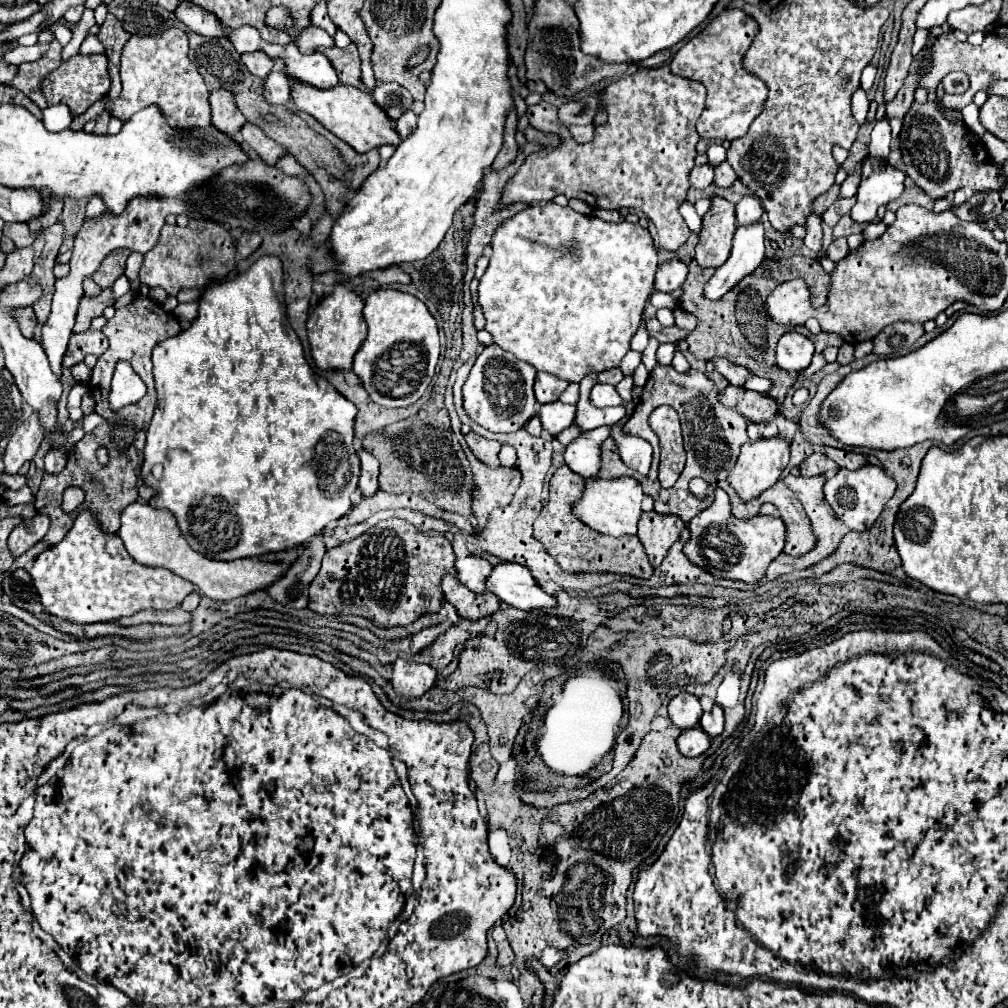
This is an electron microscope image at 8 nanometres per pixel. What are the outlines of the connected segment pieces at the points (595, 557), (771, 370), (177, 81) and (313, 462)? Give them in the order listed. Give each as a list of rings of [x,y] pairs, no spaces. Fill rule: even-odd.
[[[562,466],[554,472],[554,476],[550,480],[550,500],[540,510],[540,514],[534,522],[536,540],[560,564],[560,568],[566,574],[612,572],[612,574],[626,574],[626,576],[644,578],[644,580],[650,578],[654,570],[652,570],[648,556],[636,536],[614,538],[614,536],[598,534],[596,530],[588,528],[584,522],[580,522],[574,516],[572,506],[580,500],[582,490],[584,490],[584,482],[580,482],[580,476],[574,476],[574,472],[568,466]]]
[[[690,234],[688,242],[684,242],[676,252],[664,252],[658,250],[658,254],[664,260],[680,260],[686,262],[688,266],[688,276],[684,282],[684,294],[680,296],[680,308],[686,312],[692,312],[694,316],[698,316],[698,326],[712,326],[708,330],[696,328],[686,342],[692,344],[692,354],[698,360],[706,360],[712,356],[724,356],[728,358],[732,364],[744,366],[748,368],[752,374],[768,378],[772,382],[772,388],[766,392],[766,396],[770,396],[772,400],[776,400],[778,404],[784,402],[788,390],[794,386],[794,382],[798,380],[796,372],[784,372],[778,368],[776,364],[776,342],[782,334],[790,332],[792,328],[786,326],[778,326],[772,322],[772,318],[766,314],[766,298],[768,294],[782,282],[794,280],[794,278],[802,278],[808,286],[810,286],[811,304],[814,308],[824,305],[826,298],[828,298],[828,280],[830,276],[824,272],[824,268],[820,264],[816,264],[816,260],[808,258],[808,256],[792,256],[792,258],[782,258],[780,262],[770,262],[764,260],[764,264],[760,268],[754,270],[754,274],[746,276],[736,288],[732,288],[722,300],[718,302],[708,302],[702,296],[702,288],[706,284],[706,280],[714,274],[714,270],[702,270],[696,260],[694,260],[694,246],[698,242],[696,234]],[[768,262],[772,264],[772,268],[768,268]]]
[[[170,28],[160,36],[132,36],[122,48],[120,78],[120,96],[116,100],[104,98],[104,112],[112,118],[126,122],[134,112],[154,104],[164,112],[164,120],[172,128],[200,128],[210,124],[210,92],[196,66],[188,60],[188,38],[180,28]]]
[[[264,256],[254,262],[244,274],[238,274],[226,282],[212,282],[200,298],[198,318],[192,326],[180,332],[176,338],[168,338],[154,348],[154,378],[158,392],[158,406],[146,434],[142,480],[144,484],[156,488],[156,496],[148,502],[152,508],[170,510],[186,538],[186,542],[210,560],[238,560],[262,554],[276,554],[290,550],[308,542],[312,536],[322,534],[322,530],[332,522],[342,518],[352,508],[352,496],[358,488],[360,458],[352,446],[354,440],[354,416],[356,406],[340,396],[324,378],[316,376],[308,366],[302,344],[288,324],[284,308],[284,286],[282,286],[282,264],[276,256]]]

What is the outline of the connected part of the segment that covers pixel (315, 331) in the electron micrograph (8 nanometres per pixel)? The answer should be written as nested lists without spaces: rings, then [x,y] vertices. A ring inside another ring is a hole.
[[[336,286],[308,318],[308,342],[312,346],[312,358],[320,370],[352,370],[354,354],[360,342],[366,340],[366,322],[362,318],[362,298],[344,286]]]

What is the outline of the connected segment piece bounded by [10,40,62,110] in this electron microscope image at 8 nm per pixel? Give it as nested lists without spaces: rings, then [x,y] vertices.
[[[54,40],[54,42],[50,44],[48,54],[46,54],[44,58],[36,60],[36,62],[30,62],[30,64],[20,64],[14,80],[10,82],[10,86],[22,90],[28,98],[32,98],[32,102],[36,102],[40,110],[46,108],[46,100],[44,100],[44,96],[40,94],[38,84],[44,80],[44,76],[46,76],[50,70],[54,70],[54,68],[58,68],[58,66],[62,64],[60,52],[62,52],[62,46]]]

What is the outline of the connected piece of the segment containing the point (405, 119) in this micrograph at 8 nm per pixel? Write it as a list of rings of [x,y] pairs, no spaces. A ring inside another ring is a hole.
[[[412,110],[404,112],[404,116],[400,116],[400,120],[396,120],[396,130],[398,130],[398,134],[400,134],[402,140],[408,138],[408,136],[414,132],[416,120],[418,120],[418,116],[416,116]]]

